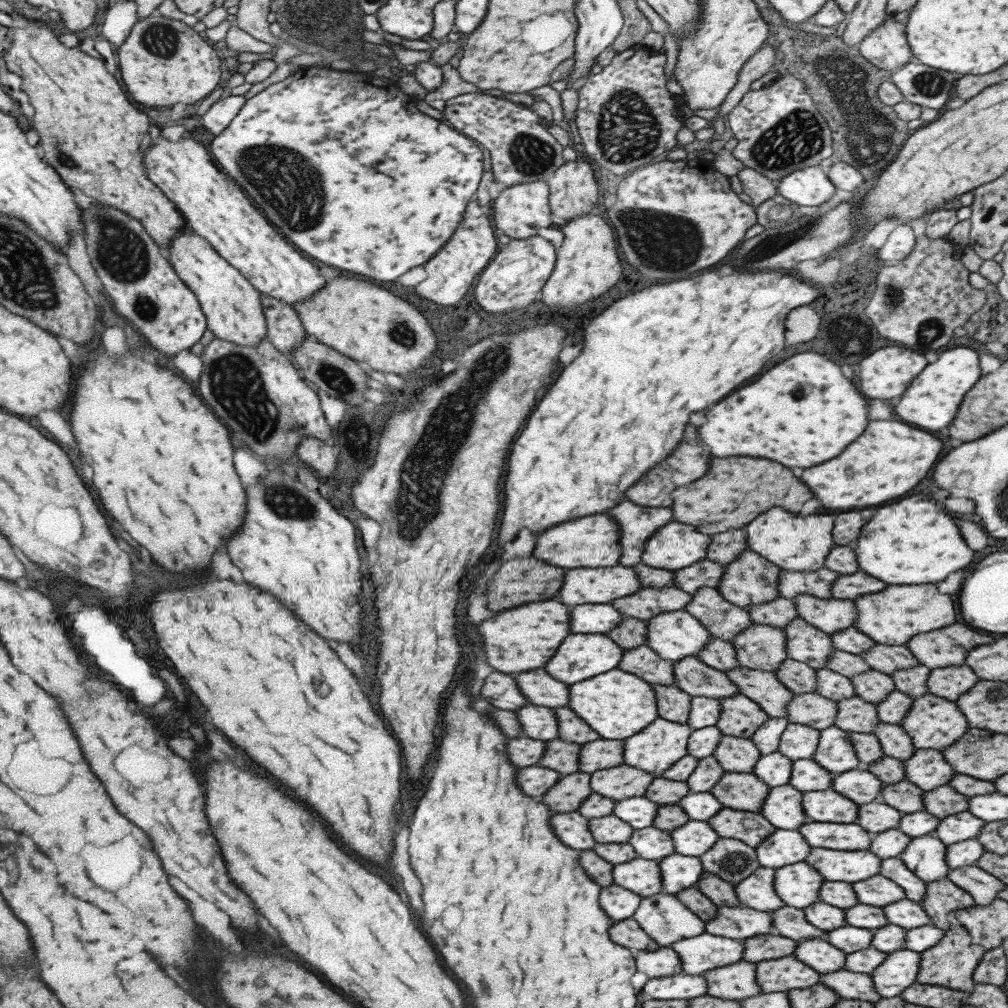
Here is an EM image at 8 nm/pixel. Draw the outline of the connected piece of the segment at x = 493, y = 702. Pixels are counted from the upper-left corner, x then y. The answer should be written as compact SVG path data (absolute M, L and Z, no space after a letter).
M499 671L491 672L483 678L478 694L495 709L505 711L515 712L527 703L527 698L523 698L515 684L514 675Z

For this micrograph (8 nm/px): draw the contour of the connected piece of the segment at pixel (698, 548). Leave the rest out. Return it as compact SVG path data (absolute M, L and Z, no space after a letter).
M667 521L643 543L640 563L674 572L705 560L709 541L711 535L697 532L691 525Z

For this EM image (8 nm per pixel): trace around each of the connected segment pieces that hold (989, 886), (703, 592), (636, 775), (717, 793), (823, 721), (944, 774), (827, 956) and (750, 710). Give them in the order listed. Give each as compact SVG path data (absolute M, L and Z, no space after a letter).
M974 864L949 869L946 879L965 890L974 901L974 904L981 906L989 905L989 902L992 902L997 893L1001 892L1001 889L1005 887L1001 880L997 880L995 876L987 874L987 872L977 868Z
M716 588L697 589L684 610L693 615L712 637L727 642L752 623L745 608L727 602Z
M621 764L593 771L589 784L593 792L618 801L643 796L653 778L653 775L645 771Z
M723 771L715 785L709 789L709 794L713 794L723 807L759 813L767 791L769 787L752 772Z
M811 691L793 694L787 705L784 705L784 712L788 723L810 726L820 731L833 725L836 707L835 701Z
M915 749L902 764L904 779L922 791L946 785L955 777L955 770L945 762L942 752L938 750Z
M825 938L797 940L792 954L798 962L811 967L817 974L843 969L845 952L831 946Z
M729 695L719 699L719 715L714 724L721 735L751 738L757 727L769 720L767 714L745 695Z

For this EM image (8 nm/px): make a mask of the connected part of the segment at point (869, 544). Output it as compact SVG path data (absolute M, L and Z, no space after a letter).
M903 498L895 504L879 508L867 524L861 526L855 546L855 558L859 570L865 574L879 578L885 584L935 584L941 582L947 574L965 568L973 560L973 552L963 544L957 536L957 528L949 516L945 516L933 502L925 502L919 498Z

